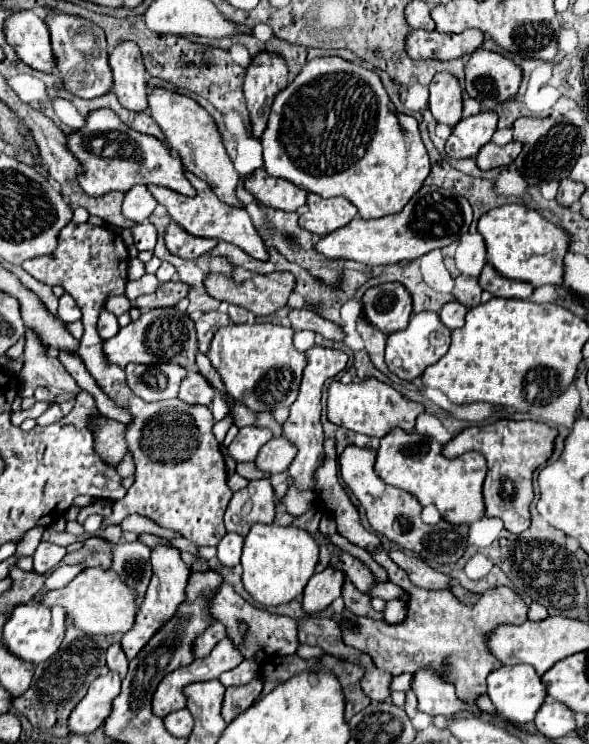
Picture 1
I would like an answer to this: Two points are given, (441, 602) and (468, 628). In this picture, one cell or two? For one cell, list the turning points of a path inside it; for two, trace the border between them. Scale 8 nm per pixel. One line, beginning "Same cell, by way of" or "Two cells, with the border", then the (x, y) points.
Same cell, by way of (456, 613)

